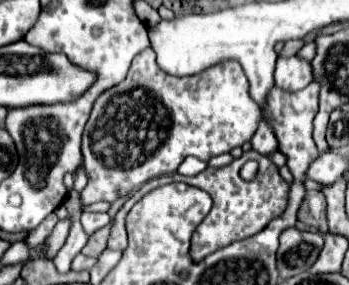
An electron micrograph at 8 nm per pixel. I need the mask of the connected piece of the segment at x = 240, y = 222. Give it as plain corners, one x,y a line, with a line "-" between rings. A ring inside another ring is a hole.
248,150
238,160
232,160
232,164
228,164
224,168
210,168
208,166
204,172
200,172
196,176
168,174
168,176
160,176
160,178
154,178
154,180
146,182
138,192
134,192
130,196
130,200
114,216
114,224
110,228
110,236
108,236
108,246
106,248
110,248
110,250
124,250
128,246
128,242
126,242
126,228
124,228
124,216
134,206
134,202
138,202
144,194
148,194
150,190
154,190
158,186
170,184
170,182
186,182
190,186
202,188
214,200
214,206
212,206
210,214
200,222
200,226
192,234
192,258
194,260
202,260
206,254
212,254
218,248
228,246
230,242
244,240
244,238
250,238
250,236
258,234
260,230
264,230
270,224
270,220
274,220
274,218
278,218
278,216
282,216
286,212
288,198
290,198
290,184
280,176
278,166
270,158
266,158
266,156
262,156
262,154
254,152
254,150
-
252,158
260,164
260,170
258,170
258,176
252,182
246,182
246,180
240,178
238,172
240,172
242,164
246,160
252,160

